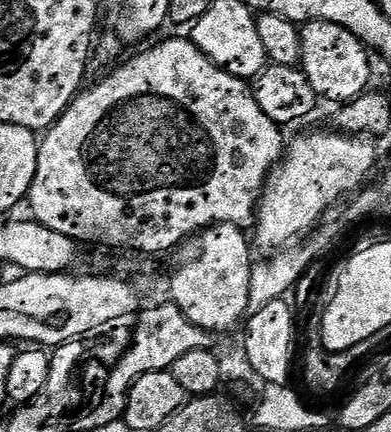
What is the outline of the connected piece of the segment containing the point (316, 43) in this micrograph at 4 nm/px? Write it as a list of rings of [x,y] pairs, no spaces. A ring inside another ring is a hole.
[[[311,21],[301,27],[301,61],[307,81],[311,81],[311,89],[325,102],[344,105],[352,99],[370,90],[369,78],[373,75],[373,67],[369,64],[371,52],[365,44],[355,37],[343,25],[331,21]]]

